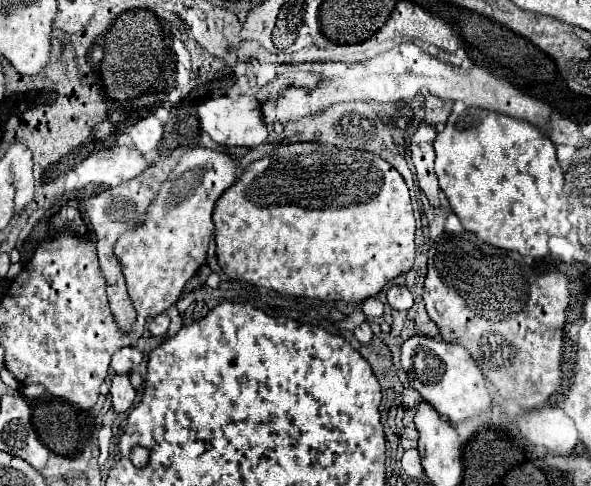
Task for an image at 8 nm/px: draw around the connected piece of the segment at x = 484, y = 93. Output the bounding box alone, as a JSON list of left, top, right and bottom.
[262,43,550,129]

